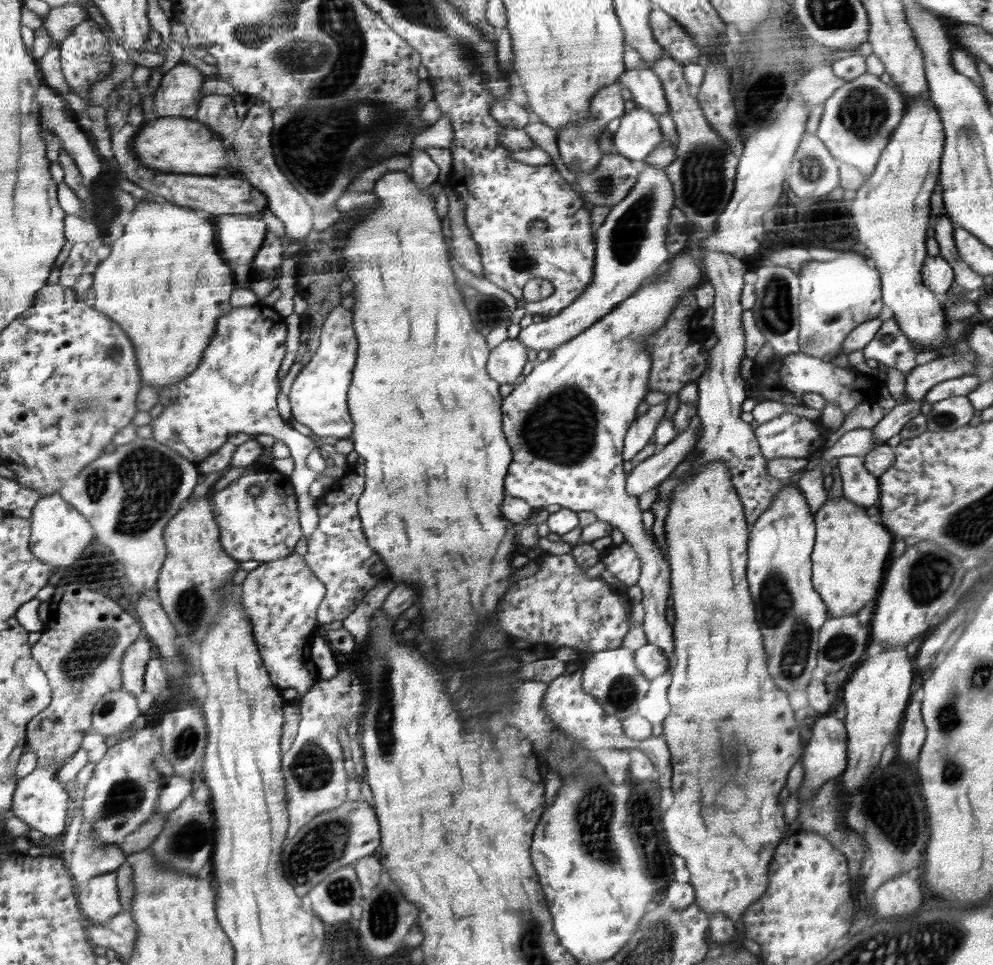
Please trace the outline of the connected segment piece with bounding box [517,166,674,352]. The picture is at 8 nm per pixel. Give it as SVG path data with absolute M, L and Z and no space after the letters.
M646 166L638 175L629 195L611 207L605 223L595 230L597 259L592 283L587 284L584 293L571 306L556 316L522 328L517 339L536 352L551 352L599 322L623 300L636 294L646 280L664 267L664 262L670 258L666 252L666 224L672 207L674 191L664 168Z

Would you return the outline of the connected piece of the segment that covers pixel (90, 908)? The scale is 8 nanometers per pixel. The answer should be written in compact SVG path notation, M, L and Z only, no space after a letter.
M118 871L96 876L81 886L80 904L91 923L108 922L123 911Z

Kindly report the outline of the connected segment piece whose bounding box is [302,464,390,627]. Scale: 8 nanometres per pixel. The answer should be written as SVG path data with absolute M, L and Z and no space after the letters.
M363 464L350 465L336 486L322 496L317 505L318 527L303 543L304 562L325 585L327 596L319 607L319 622L322 627L334 621L344 621L364 600L366 593L379 582L390 578L390 571L383 558L376 555L368 545L363 532L358 503L366 488L366 468Z

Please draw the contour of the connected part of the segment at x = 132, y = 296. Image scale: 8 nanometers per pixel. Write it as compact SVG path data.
M156 197L156 202L144 202L142 208L136 208L132 211L132 216L129 223L125 227L124 238L120 238L115 242L116 246L112 248L111 255L102 261L95 274L95 294L96 303L95 307L104 314L111 316L118 324L124 327L124 330L131 336L135 343L135 347L139 356L139 365L143 371L143 382L158 386L162 389L164 386L177 385L179 382L186 380L192 376L194 372L199 369L200 364L203 363L204 355L207 354L208 347L215 338L219 330L219 320L230 314L235 306L232 304L232 297L235 294L236 284L234 284L234 276L232 276L232 268L228 266L220 246L218 246L218 234L216 216L207 213L206 211L200 212L194 208L180 206L178 204L170 204L170 201L162 200Z

